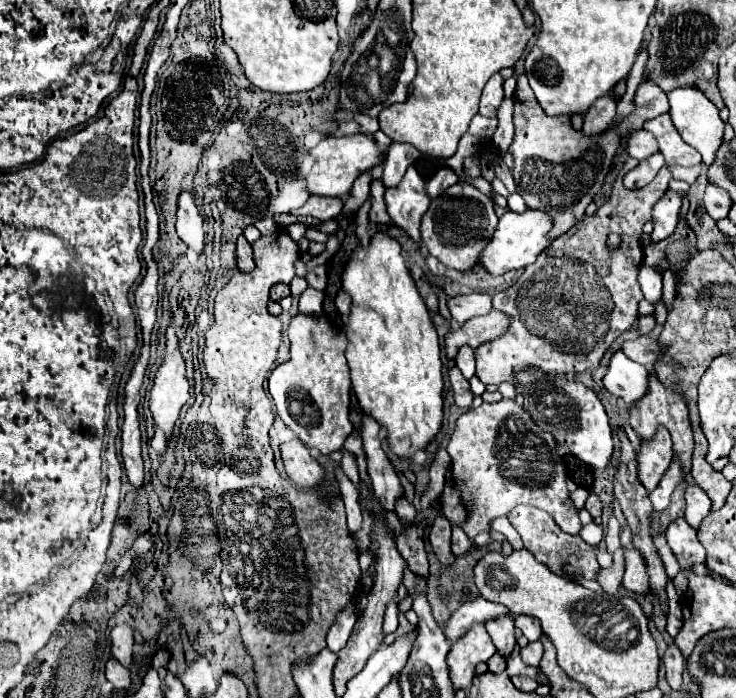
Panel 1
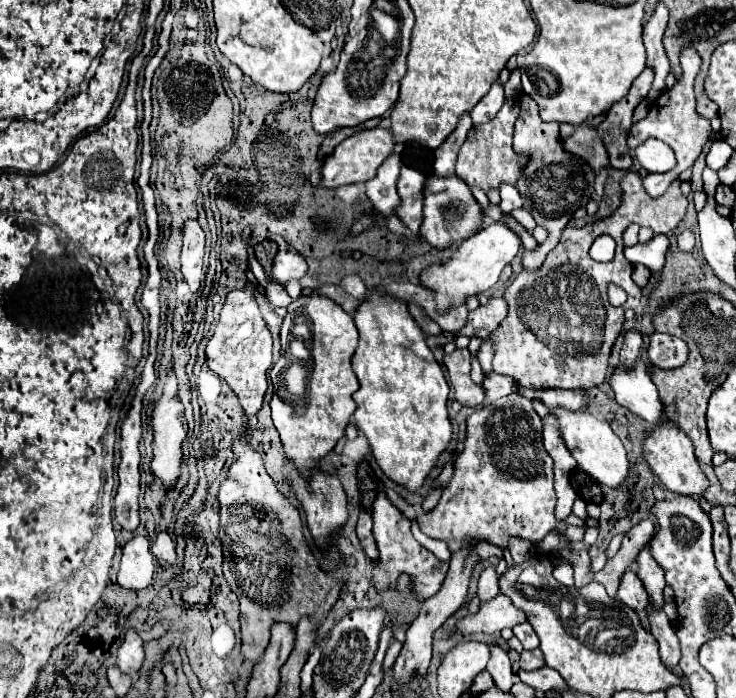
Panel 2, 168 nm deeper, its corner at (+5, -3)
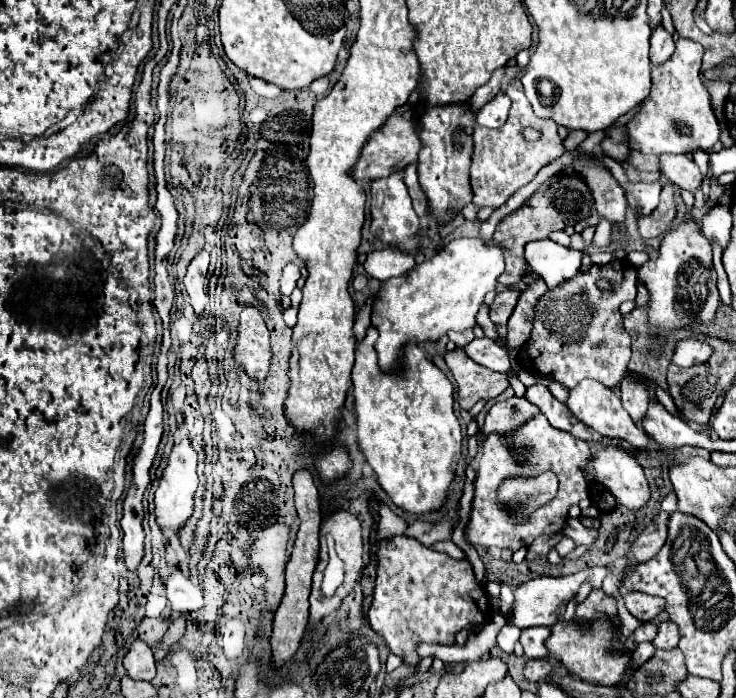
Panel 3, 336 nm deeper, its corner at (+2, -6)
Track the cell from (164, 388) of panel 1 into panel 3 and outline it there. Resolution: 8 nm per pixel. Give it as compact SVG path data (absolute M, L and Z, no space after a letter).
M178 440L172 446L172 452L168 456L168 464L162 470L162 478L156 490L156 520L160 524L160 528L172 528L174 532L178 532L184 522L190 518L192 514L192 498L198 486L198 476L196 476L196 452L192 448L192 442L186 440Z

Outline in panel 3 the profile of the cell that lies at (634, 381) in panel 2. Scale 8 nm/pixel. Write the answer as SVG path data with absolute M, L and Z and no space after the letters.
M652 398L650 404L648 404L648 414L642 420L642 428L660 446L670 448L670 450L682 448L684 444L700 446L700 448L704 448L704 444L706 444L706 436L704 434L696 434L678 416L670 414L656 398Z

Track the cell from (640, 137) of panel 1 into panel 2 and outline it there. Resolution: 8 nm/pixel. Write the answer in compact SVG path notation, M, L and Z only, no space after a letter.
M649 139L643 145L639 145L635 149L635 157L637 157L639 165L649 173L673 171L677 165L673 149L661 141L657 141L657 139Z

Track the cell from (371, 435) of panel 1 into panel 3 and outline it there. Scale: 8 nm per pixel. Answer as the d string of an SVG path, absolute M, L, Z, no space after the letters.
M392 536L382 540L376 556L376 586L368 620L370 626L386 640L388 648L408 664L418 662L416 646L420 642L452 644L458 630L472 630L490 618L490 594L484 586L476 584L468 560L452 560L410 536Z

